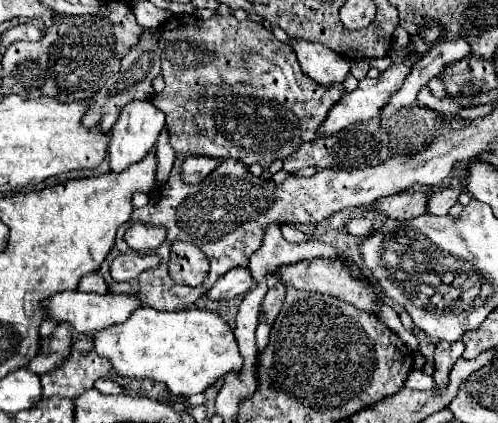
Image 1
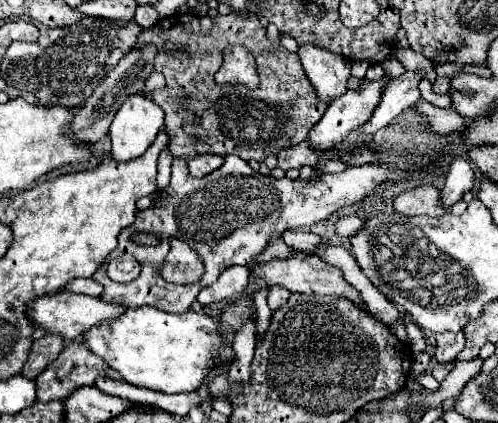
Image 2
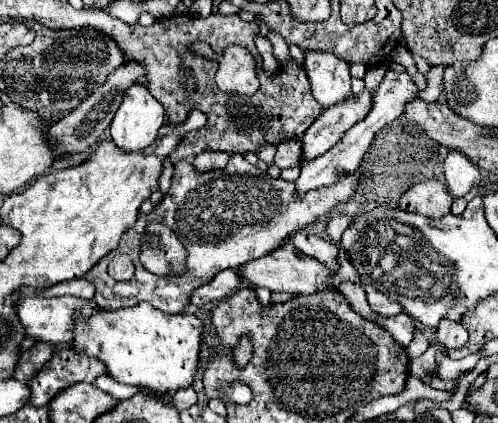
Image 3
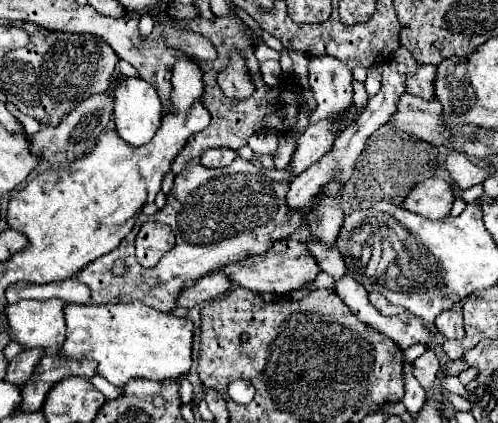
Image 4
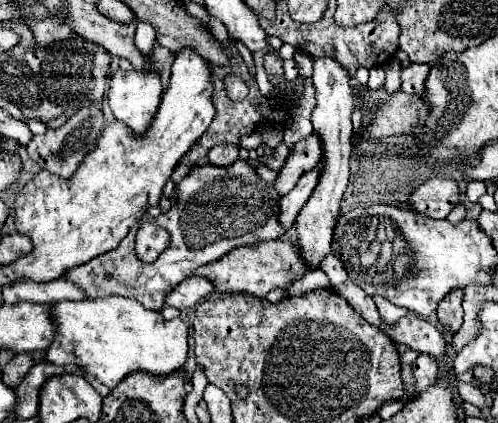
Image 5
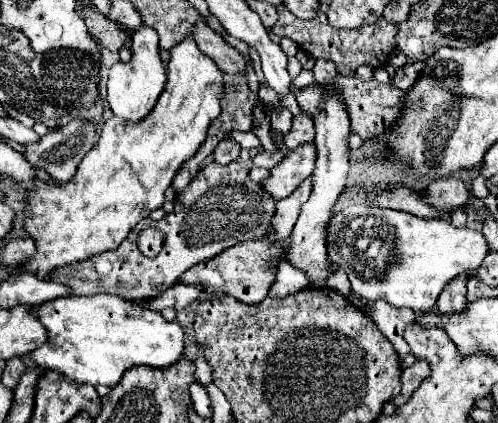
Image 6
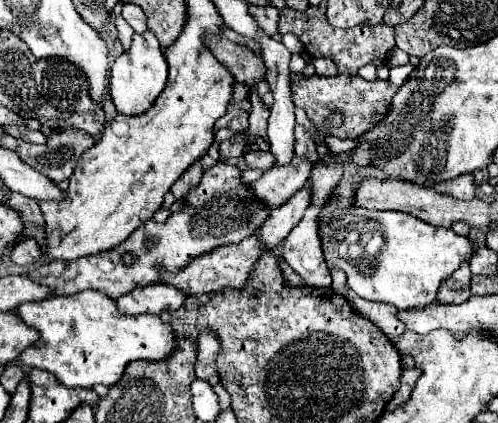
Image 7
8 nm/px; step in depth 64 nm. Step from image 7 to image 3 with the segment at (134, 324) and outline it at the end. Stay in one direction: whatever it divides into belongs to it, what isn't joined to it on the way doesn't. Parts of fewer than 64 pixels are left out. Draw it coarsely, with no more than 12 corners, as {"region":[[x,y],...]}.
{"region":[[150,304],[74,316],[120,384],[192,384],[202,322]]}

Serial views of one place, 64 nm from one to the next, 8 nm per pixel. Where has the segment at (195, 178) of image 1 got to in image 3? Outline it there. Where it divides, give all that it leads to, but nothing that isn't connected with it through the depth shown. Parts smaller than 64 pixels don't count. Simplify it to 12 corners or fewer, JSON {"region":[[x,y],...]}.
{"region":[[208,150],[196,156],[196,170],[224,168],[230,154]]}

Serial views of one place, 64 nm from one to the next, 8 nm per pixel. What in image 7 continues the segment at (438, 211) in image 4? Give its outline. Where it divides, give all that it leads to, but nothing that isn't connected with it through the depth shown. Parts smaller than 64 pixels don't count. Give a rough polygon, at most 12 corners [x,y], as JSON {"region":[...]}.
{"region":[[472,174],[438,184],[440,194],[472,200],[478,182]]}

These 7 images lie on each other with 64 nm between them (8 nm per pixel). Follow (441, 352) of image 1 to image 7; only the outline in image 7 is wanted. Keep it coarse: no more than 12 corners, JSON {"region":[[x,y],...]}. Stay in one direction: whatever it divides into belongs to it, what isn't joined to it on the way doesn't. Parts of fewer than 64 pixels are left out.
{"region":[[468,260],[440,284],[436,300],[470,298]]}

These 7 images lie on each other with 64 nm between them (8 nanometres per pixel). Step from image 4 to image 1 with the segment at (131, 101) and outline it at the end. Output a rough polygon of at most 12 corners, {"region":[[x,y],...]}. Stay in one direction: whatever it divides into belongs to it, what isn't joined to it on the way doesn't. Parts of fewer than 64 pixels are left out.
{"region":[[150,100],[120,110],[110,136],[110,168],[140,162],[164,128]]}

